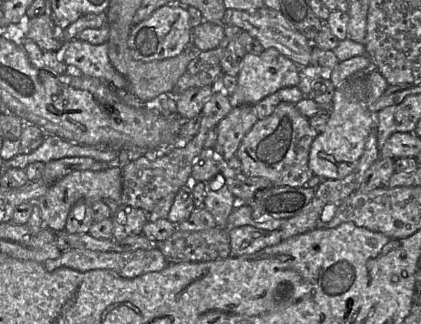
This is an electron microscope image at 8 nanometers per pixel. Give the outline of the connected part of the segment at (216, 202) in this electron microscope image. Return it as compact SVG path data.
M221 174L204 182L204 185L204 208L213 215L218 227L226 227L228 217L237 204L237 199L230 192L225 178Z

